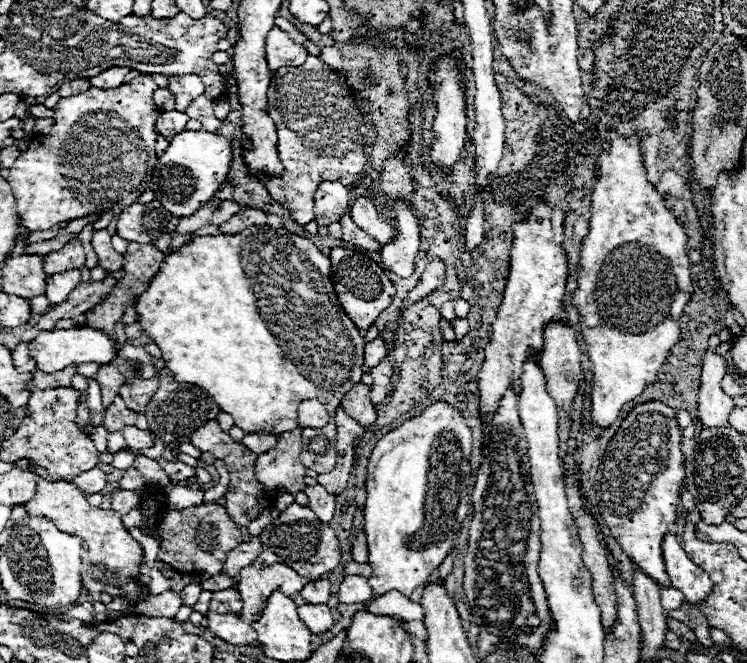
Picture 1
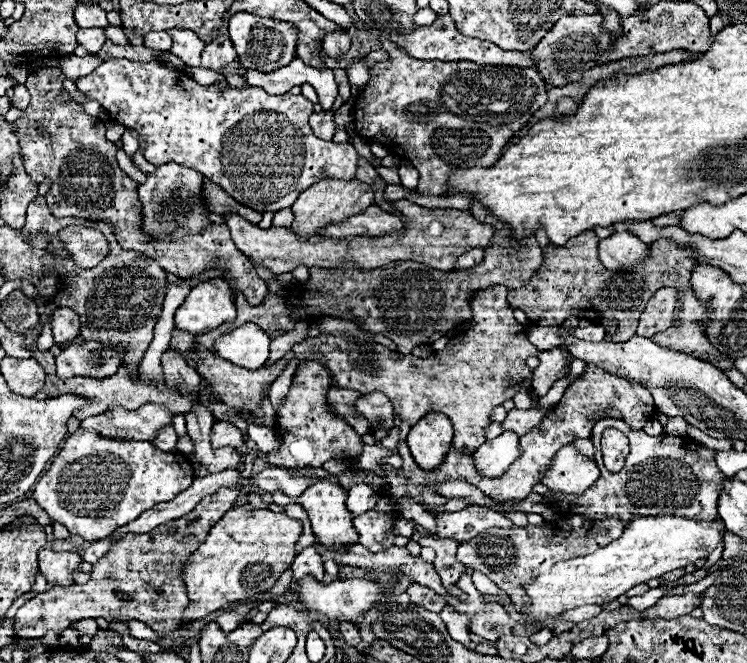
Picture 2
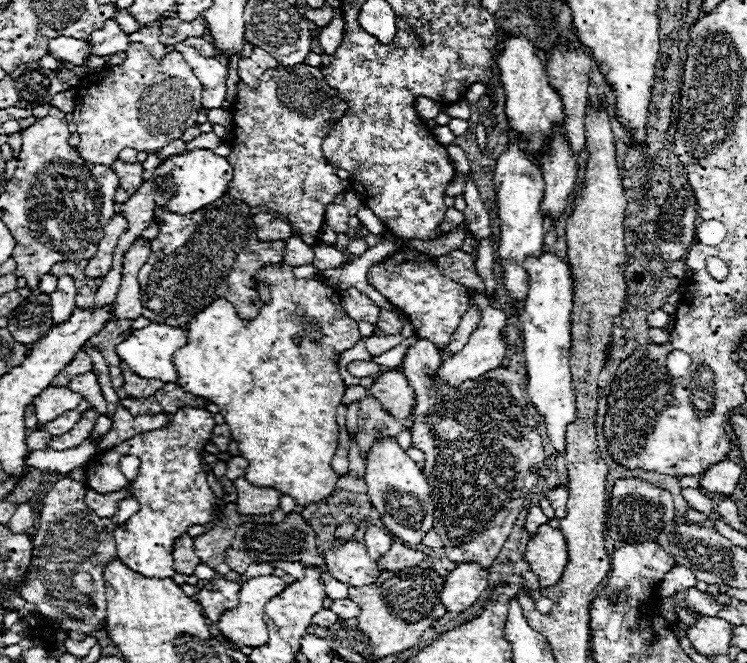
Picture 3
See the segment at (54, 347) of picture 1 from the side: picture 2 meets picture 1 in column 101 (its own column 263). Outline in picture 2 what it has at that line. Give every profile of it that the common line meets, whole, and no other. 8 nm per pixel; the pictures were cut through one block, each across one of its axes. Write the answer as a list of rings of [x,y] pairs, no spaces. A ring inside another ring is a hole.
[[[246,322],[216,340],[216,356],[248,368],[262,368],[270,356],[270,336],[252,322]]]

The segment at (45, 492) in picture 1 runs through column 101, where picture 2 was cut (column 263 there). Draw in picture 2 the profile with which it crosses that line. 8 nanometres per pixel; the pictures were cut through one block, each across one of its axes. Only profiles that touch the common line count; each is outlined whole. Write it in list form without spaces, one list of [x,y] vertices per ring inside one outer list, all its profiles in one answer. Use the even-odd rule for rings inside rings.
[[[252,504],[230,508],[184,568],[184,584],[190,598],[184,612],[186,620],[200,620],[210,612],[226,610],[236,602],[248,602],[252,596],[268,592],[280,574],[290,568],[300,534],[300,520],[284,512],[254,508]]]

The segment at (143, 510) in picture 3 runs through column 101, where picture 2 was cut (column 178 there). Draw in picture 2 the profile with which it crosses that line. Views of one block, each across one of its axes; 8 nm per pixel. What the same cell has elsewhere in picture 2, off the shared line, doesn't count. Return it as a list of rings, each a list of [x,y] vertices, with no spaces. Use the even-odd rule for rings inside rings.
[[[78,428],[76,434],[66,438],[48,472],[36,482],[32,498],[52,520],[64,524],[70,534],[94,542],[136,520],[146,508],[172,500],[178,492],[186,490],[192,480],[194,468],[180,452],[158,452],[152,442],[110,440]],[[76,524],[88,532],[76,532]]]

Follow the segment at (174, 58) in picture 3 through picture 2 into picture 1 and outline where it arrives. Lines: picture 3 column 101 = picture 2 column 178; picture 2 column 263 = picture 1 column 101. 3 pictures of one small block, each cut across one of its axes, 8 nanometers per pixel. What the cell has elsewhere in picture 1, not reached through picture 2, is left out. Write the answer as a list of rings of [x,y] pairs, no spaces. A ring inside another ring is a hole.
[[[140,74],[138,78],[112,90],[88,88],[78,96],[58,100],[52,116],[52,132],[34,136],[30,150],[26,150],[10,168],[8,184],[14,192],[18,216],[24,228],[28,228],[30,232],[48,230],[58,222],[102,214],[116,204],[130,206],[138,200],[138,196],[148,188],[150,172],[158,160],[158,154],[154,150],[156,120],[160,116],[160,110],[154,104],[156,88],[158,86],[150,74]]]

